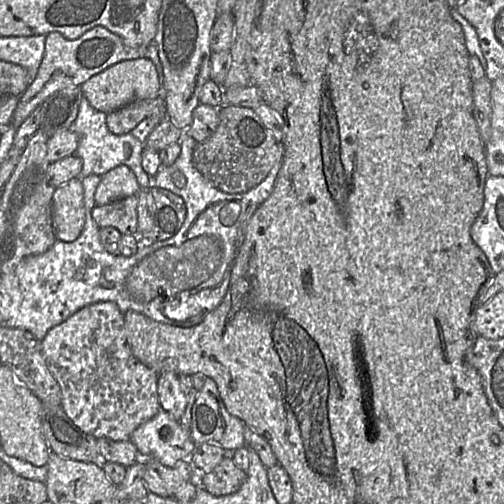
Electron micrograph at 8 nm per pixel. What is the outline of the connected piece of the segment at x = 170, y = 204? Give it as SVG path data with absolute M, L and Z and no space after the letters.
M152 187L150 191L155 205L154 225L149 232L139 235L142 244L172 238L180 230L186 217L186 206L181 197L157 187Z

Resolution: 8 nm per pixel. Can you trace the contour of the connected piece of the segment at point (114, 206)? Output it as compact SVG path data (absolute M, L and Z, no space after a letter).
M137 195L129 196L105 205L94 206L92 218L101 229L114 227L121 235L138 234Z

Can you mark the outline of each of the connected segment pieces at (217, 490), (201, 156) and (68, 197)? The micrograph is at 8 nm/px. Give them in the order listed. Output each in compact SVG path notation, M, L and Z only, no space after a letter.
M230 453L208 473L202 474L202 484L214 496L237 492L246 481L246 473L233 461Z
M223 105L218 109L219 125L208 139L195 146L193 165L217 189L245 193L269 174L277 160L278 142L252 108Z
M72 178L55 188L51 203L52 228L56 240L73 242L85 223L84 193L81 178Z

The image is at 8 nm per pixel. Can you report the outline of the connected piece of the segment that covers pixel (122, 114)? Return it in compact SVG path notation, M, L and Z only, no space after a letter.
M163 92L154 99L136 100L106 114L106 125L113 134L123 135L148 117L160 117L160 122L166 118Z

